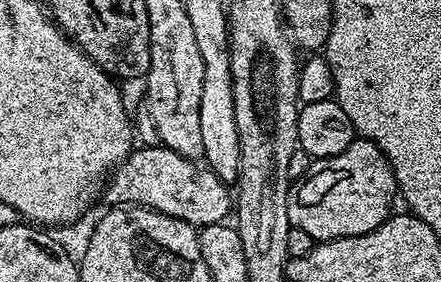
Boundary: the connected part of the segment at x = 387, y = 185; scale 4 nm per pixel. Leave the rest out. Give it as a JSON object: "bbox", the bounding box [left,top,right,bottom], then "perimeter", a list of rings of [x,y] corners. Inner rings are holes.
{"bbox":[288,136,398,243],"perimeter":[[[358,136],[340,156],[311,161],[302,178],[291,185],[288,220],[291,226],[308,232],[315,243],[364,236],[391,217],[397,194],[398,185],[384,152],[372,140]]]}

